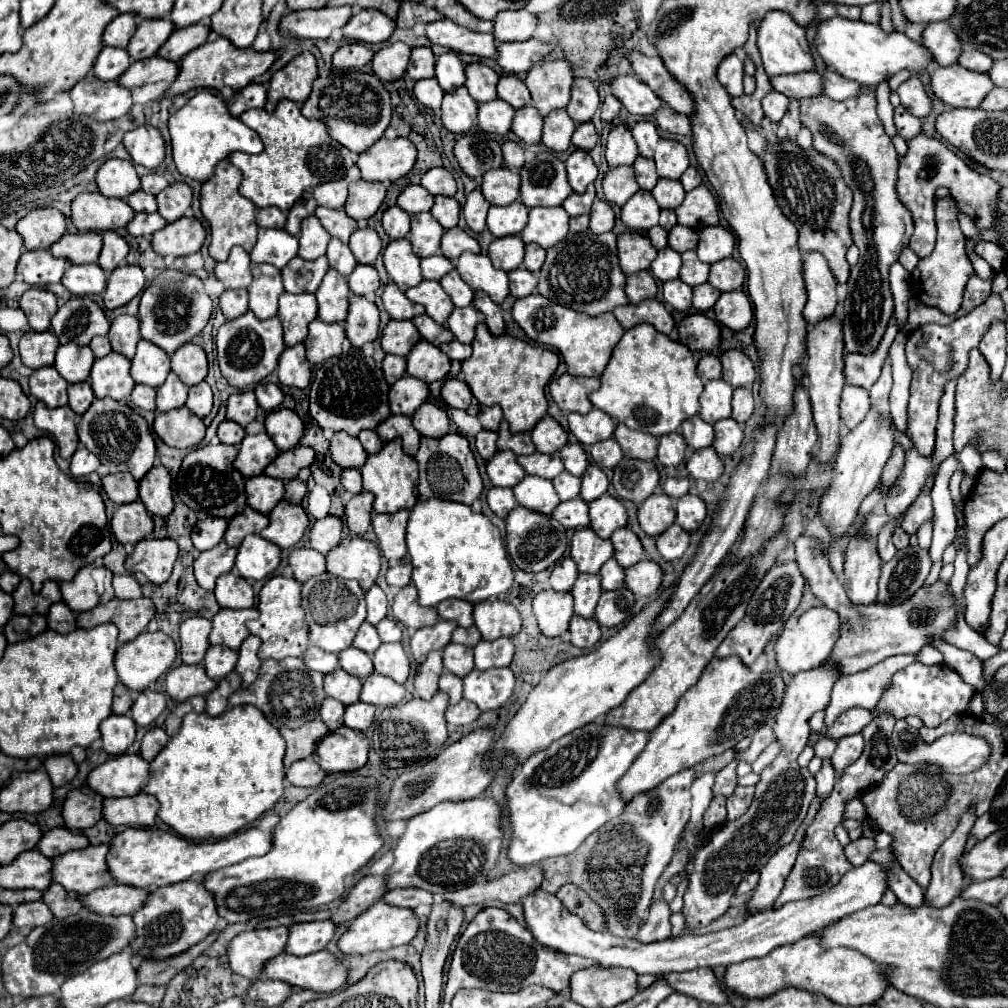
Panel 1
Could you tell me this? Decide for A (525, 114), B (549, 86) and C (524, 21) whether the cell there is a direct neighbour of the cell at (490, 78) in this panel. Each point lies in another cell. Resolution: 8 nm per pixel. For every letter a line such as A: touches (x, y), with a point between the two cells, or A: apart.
A: apart
B: apart
C: apart

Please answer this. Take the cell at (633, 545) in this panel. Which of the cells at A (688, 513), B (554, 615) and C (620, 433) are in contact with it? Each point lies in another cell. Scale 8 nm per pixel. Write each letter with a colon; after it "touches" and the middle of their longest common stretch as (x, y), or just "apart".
A: apart
B: apart
C: apart

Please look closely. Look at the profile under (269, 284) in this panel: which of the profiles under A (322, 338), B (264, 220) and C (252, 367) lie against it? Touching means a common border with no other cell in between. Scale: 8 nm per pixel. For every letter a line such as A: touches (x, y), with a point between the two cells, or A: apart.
A: apart
B: apart
C: touches (258, 317)

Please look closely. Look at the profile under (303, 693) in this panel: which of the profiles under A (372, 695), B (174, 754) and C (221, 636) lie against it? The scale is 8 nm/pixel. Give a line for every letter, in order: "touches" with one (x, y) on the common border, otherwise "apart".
A: apart
B: touches (258, 710)
C: apart

